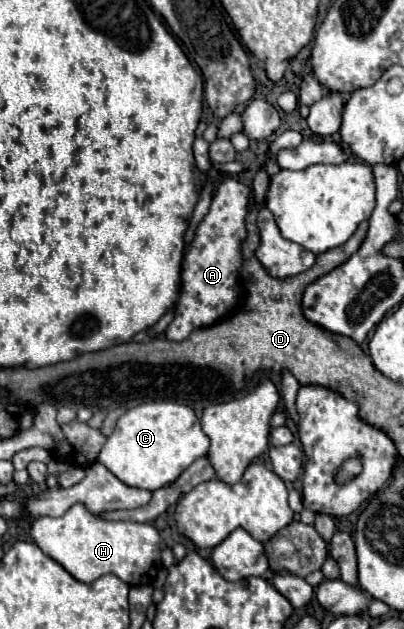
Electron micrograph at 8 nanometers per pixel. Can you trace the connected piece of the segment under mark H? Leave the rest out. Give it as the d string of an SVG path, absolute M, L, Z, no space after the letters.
M83 505L71 507L57 519L35 519L31 537L43 553L51 555L81 583L93 583L103 575L117 575L121 581L133 587L149 585L161 567L161 537L153 525L131 521L103 521L89 513Z

